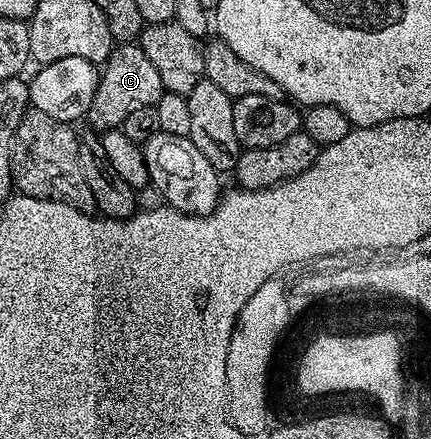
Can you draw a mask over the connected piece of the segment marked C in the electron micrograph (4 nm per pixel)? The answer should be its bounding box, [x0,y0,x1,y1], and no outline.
[88,43,163,130]

